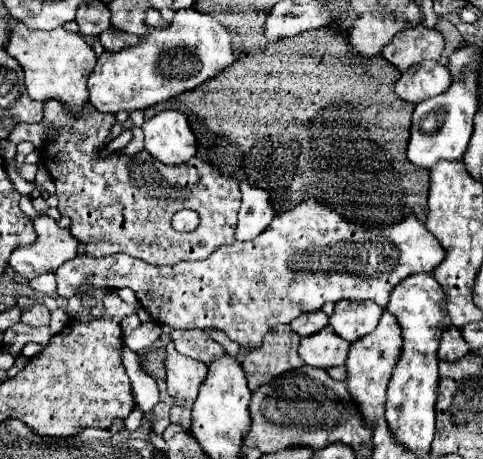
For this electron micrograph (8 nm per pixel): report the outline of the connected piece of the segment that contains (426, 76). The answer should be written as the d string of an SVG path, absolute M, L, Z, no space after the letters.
M422 60L420 64L410 66L396 84L396 94L412 104L436 96L448 88L452 82L450 70L438 60Z

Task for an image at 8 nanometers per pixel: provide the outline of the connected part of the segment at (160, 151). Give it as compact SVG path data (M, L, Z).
M162 110L156 116L148 118L142 124L144 132L144 148L152 154L152 158L164 162L164 164L178 164L184 160L190 160L196 154L196 136L190 130L188 116L180 110Z

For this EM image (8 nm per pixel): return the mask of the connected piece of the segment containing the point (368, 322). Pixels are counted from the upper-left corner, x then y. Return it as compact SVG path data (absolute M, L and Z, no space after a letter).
M340 300L334 306L334 314L330 316L330 326L338 336L348 342L356 342L358 338L370 334L382 316L382 308L372 302L352 302Z

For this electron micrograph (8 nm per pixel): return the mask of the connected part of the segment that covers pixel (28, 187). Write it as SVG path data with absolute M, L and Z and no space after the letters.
M6 166L6 170L8 170L8 176L10 176L10 180L14 182L14 186L16 186L16 190L20 192L20 194L32 194L32 190L34 190L34 184L32 182L26 182L24 178L20 178L18 174L16 174L16 168L14 166Z

